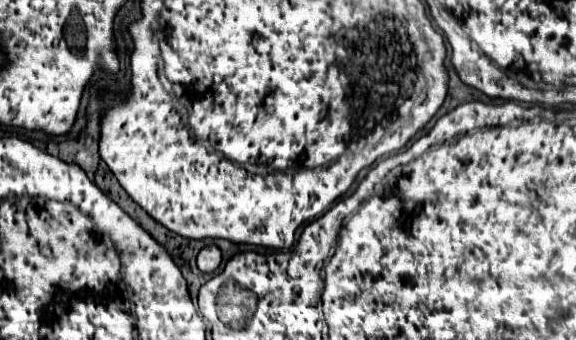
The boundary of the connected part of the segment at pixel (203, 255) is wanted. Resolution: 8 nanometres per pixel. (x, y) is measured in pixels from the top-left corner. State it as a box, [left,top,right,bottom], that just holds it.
[197,246,221,272]

